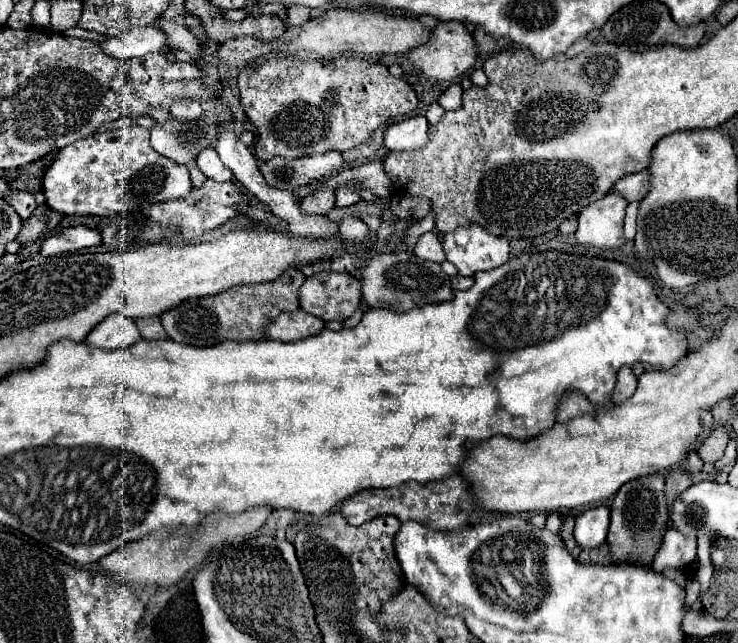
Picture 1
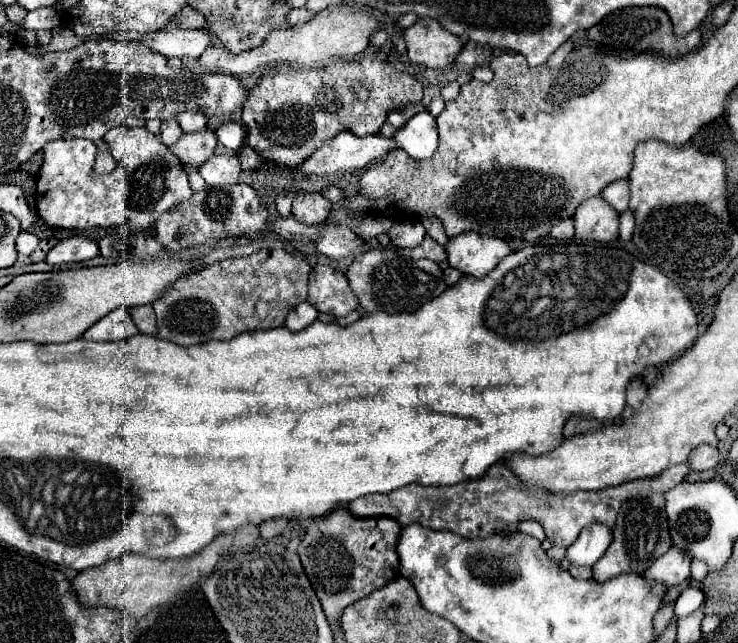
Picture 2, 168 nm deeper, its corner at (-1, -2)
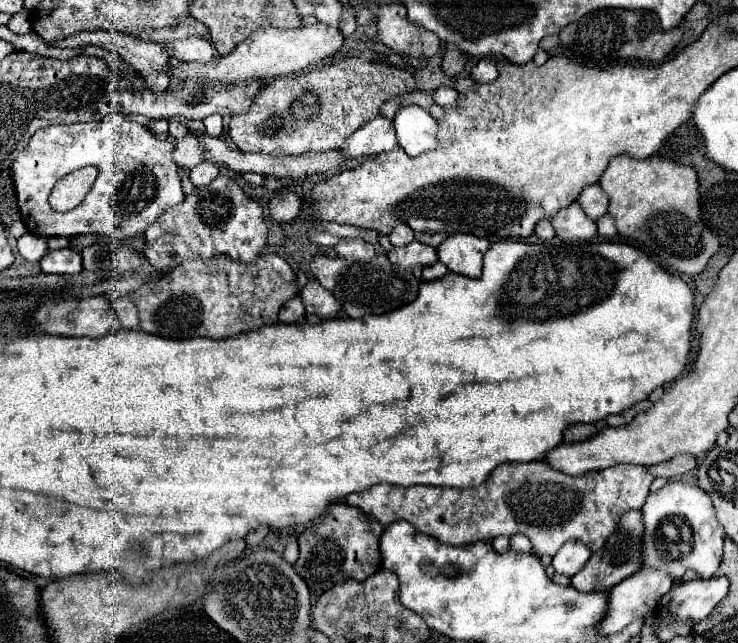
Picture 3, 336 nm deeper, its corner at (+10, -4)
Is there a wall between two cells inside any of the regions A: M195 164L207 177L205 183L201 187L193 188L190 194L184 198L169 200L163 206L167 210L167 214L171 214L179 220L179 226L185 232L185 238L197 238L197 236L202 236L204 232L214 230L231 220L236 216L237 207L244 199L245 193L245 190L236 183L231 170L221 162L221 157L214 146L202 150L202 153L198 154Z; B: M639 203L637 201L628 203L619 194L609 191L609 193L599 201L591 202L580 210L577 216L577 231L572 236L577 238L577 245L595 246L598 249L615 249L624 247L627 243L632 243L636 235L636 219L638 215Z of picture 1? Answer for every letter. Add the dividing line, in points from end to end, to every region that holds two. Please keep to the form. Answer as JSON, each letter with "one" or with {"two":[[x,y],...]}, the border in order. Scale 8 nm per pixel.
{"A":{"two":[[207,179],[210,178],[219,182],[229,179],[234,180]]},"B":{"two":[[628,203],[623,214],[623,236],[627,242]]}}

